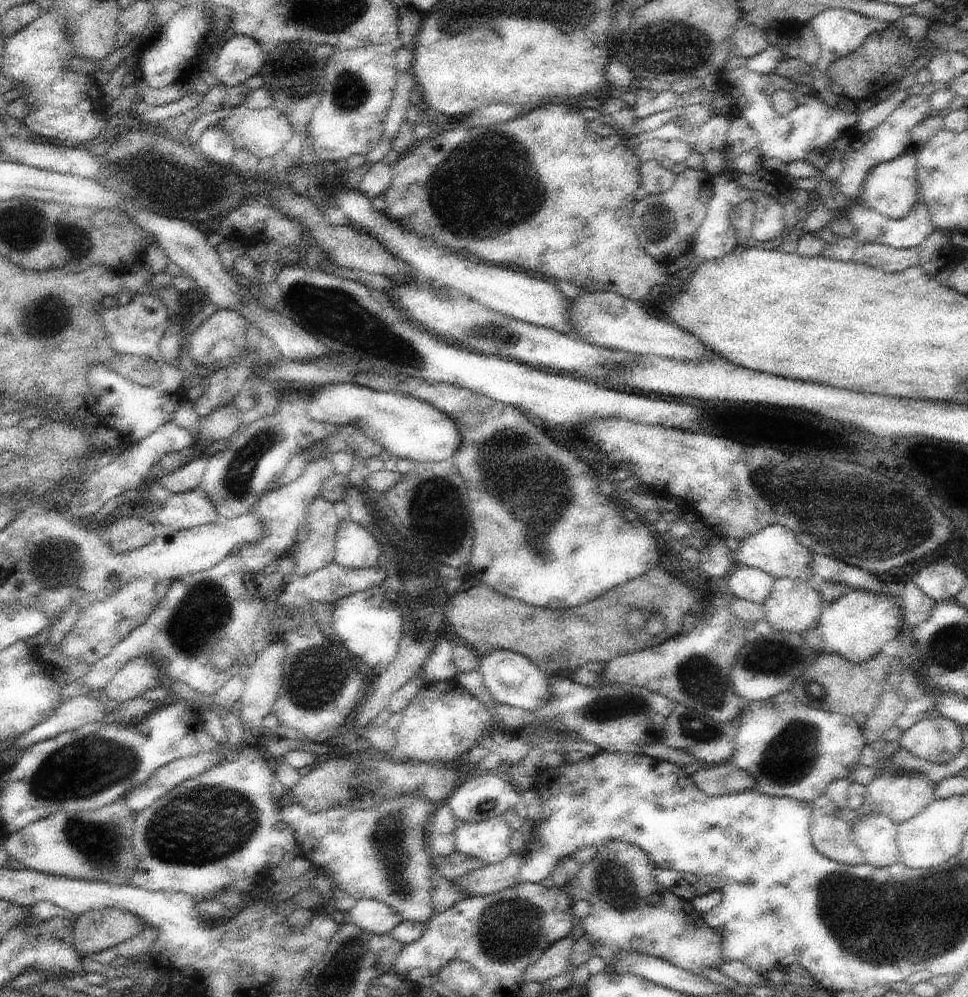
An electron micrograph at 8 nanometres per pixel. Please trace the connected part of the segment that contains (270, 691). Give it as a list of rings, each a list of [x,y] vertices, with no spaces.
[[[282,640],[272,641],[267,647],[256,654],[255,662],[249,666],[250,673],[245,682],[245,689],[242,691],[238,708],[240,709],[239,717],[243,727],[252,730],[254,734],[258,732],[267,732],[264,727],[266,716],[272,713],[275,702],[278,700],[279,692],[283,683],[283,660],[285,657],[285,648]]]

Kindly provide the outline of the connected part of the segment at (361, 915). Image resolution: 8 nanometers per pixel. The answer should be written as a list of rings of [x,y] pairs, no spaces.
[[[358,899],[346,916],[348,921],[374,934],[391,933],[403,921],[396,909],[376,899]]]

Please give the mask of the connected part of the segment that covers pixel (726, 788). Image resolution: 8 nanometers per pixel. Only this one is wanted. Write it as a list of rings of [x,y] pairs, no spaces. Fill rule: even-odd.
[[[734,762],[719,765],[702,764],[692,776],[694,784],[708,796],[741,793],[756,788],[756,779],[740,770]]]

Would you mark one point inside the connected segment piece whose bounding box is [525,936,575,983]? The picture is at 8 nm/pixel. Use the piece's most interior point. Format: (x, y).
(556, 960)

